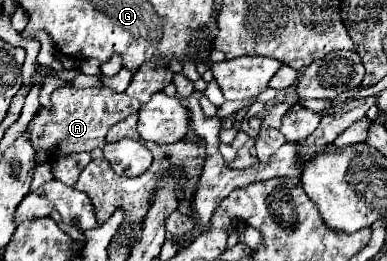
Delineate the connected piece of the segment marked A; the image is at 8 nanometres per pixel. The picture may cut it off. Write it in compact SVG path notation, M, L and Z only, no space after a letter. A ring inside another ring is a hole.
M60 87L52 93L52 111L40 109L30 123L30 143L34 149L46 149L50 157L68 155L68 153L91 152L96 147L104 147L106 133L112 125L126 119L132 113L138 113L140 101L132 99L126 93L116 93L104 87L90 89L72 89Z

